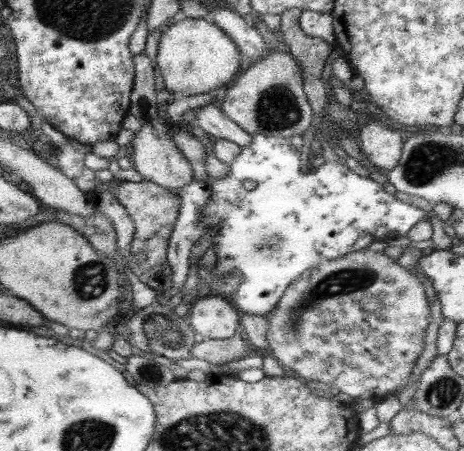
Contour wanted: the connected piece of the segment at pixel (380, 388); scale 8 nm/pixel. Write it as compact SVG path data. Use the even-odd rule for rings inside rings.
M363 249L350 252L349 254L337 257L335 259L319 259L319 266L312 270L306 271L293 280L287 290L281 295L281 299L275 308L268 314L269 328L267 333L267 342L269 342L269 355L276 358L280 365L285 367L290 374L297 376L301 380L324 382L330 388L337 388L339 392L357 399L383 399L389 394L397 393L401 386L405 386L411 380L411 372L419 360L419 356L423 354L423 346L425 346L425 330L429 326L429 316L431 316L431 308L429 300L425 293L422 280L415 273L404 268L397 263L396 259L387 256L383 251L375 251L372 249Z

